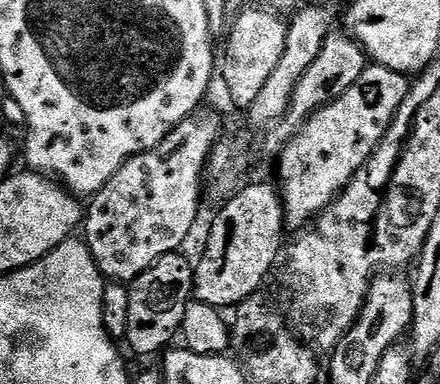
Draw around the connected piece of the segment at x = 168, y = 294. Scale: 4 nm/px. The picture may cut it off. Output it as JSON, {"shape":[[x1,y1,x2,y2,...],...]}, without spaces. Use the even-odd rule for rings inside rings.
{"shape":[[182,251,165,254,157,258,157,262,153,262,145,274,130,281,127,289,129,326,125,343,139,356,151,356,159,351,162,353,168,346,174,345,180,335,186,306,192,301,195,291,194,267,192,261,187,261,183,255]]}

